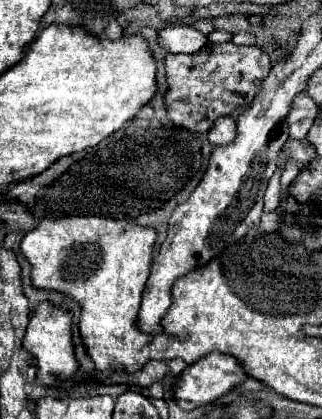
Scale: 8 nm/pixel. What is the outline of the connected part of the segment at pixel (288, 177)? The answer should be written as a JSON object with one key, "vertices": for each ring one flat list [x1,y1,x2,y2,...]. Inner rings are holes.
{"vertices":[[288,159,288,161,285,164,285,169,282,173,281,181,283,188,288,188,291,184,292,180,297,176,299,173,299,169,297,165,295,164,293,159]]}

